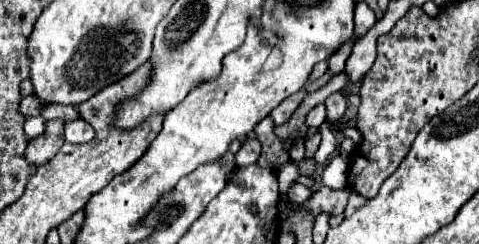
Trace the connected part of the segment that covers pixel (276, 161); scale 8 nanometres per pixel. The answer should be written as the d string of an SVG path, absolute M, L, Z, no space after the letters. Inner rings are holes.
M268 115L254 129L257 139L262 146L262 155L260 155L260 159L258 159L256 165L262 167L262 169L279 167L290 159L289 153L274 133L274 128L275 124Z

